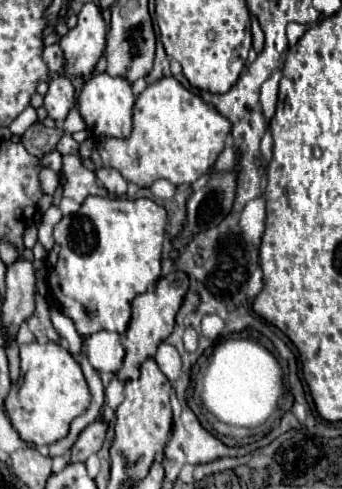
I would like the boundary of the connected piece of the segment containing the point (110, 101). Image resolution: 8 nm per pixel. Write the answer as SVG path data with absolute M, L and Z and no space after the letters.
M98 74L86 80L86 86L82 88L78 98L80 116L84 118L86 128L92 130L96 138L102 138L102 136L128 138L132 132L132 106L134 106L132 86L124 78L112 78L108 74Z

